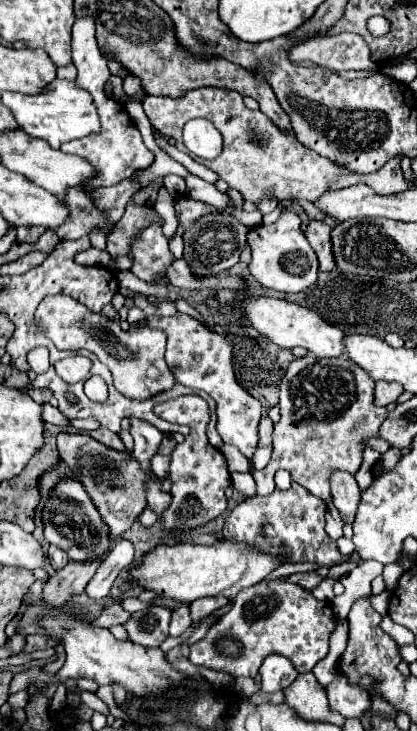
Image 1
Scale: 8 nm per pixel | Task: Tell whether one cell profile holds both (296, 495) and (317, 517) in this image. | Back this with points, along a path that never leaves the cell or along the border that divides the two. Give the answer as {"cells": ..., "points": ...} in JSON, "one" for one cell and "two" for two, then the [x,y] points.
{"cells":"one","points":[[306,503]]}

